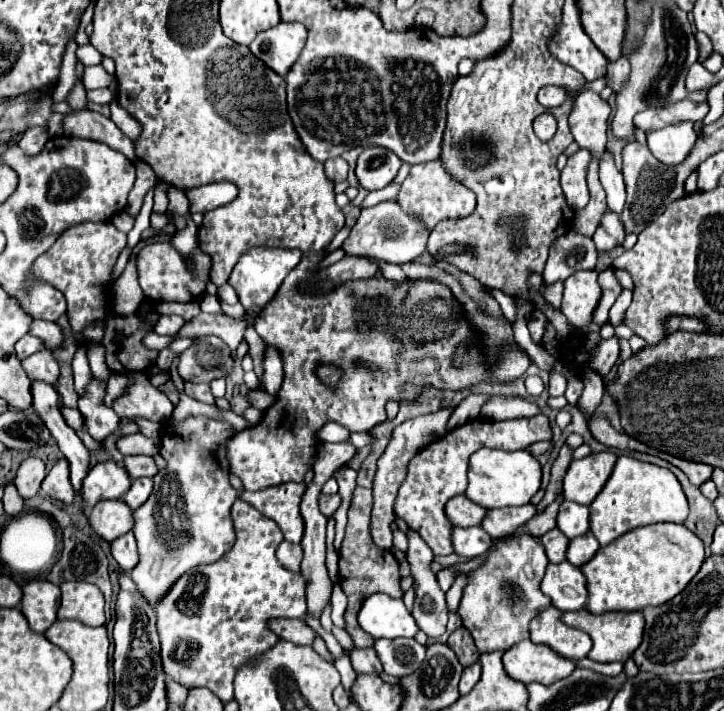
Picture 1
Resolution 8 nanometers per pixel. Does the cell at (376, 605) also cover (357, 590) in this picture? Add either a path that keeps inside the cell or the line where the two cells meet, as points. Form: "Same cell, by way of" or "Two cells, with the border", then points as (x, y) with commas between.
Two cells, with the border (364, 630), (358, 623), (357, 614), (360, 612), (362, 603), (367, 598), (370, 598), (370, 595), (383, 593), (388, 594), (390, 597), (402, 598)

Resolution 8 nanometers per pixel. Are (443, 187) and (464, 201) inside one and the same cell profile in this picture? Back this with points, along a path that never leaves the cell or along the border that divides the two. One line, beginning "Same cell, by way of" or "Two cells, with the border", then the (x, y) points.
Same cell, by way of (455, 195)

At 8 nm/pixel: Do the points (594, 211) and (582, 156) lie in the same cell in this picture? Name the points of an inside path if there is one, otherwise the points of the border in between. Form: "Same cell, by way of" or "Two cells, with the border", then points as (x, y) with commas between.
Two cells, with the border (575, 212), (585, 209), (586, 205), (588, 205), (589, 203), (590, 192), (587, 184), (587, 172), (589, 171), (589, 166), (593, 158)

